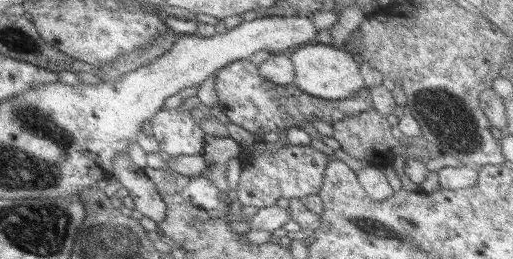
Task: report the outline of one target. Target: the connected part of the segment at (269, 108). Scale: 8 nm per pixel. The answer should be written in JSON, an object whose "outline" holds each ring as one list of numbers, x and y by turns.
{"outline":[[247,59,236,60,216,71,214,90,219,106,217,110,224,114,231,124,255,134,279,133,288,129,301,129,303,124,321,121,335,125,343,119,372,110,367,88,359,89,355,94,339,101,327,101,301,92,295,85,279,86,259,76,258,68]]}

